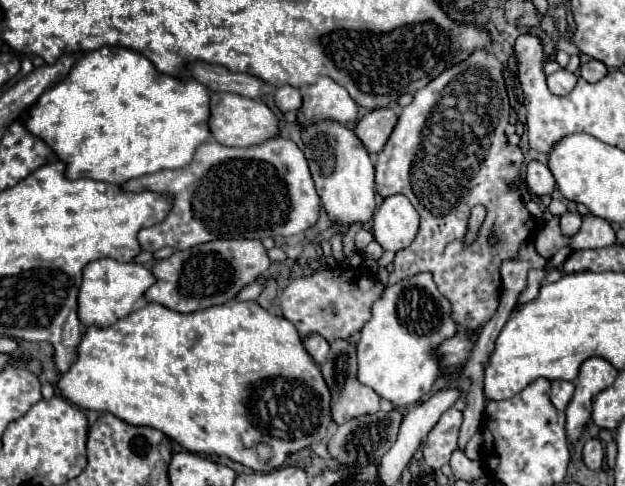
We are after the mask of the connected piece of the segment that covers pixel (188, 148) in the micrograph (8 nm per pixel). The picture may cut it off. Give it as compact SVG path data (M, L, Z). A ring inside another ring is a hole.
M103 46L87 52L71 68L67 80L43 92L27 112L29 116L23 120L25 128L55 152L55 156L65 164L65 176L69 180L91 178L109 184L123 184L131 178L165 168L183 168L191 162L195 148L211 136L207 128L207 88L193 78L185 82L165 76L157 72L149 58L121 46Z

